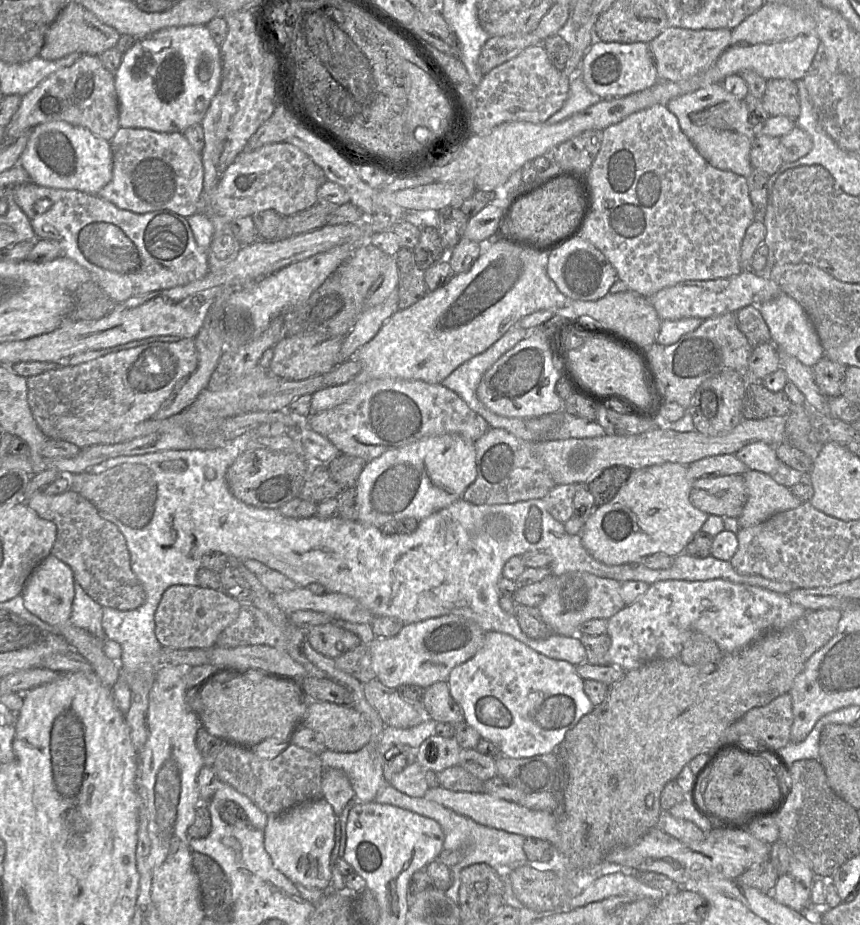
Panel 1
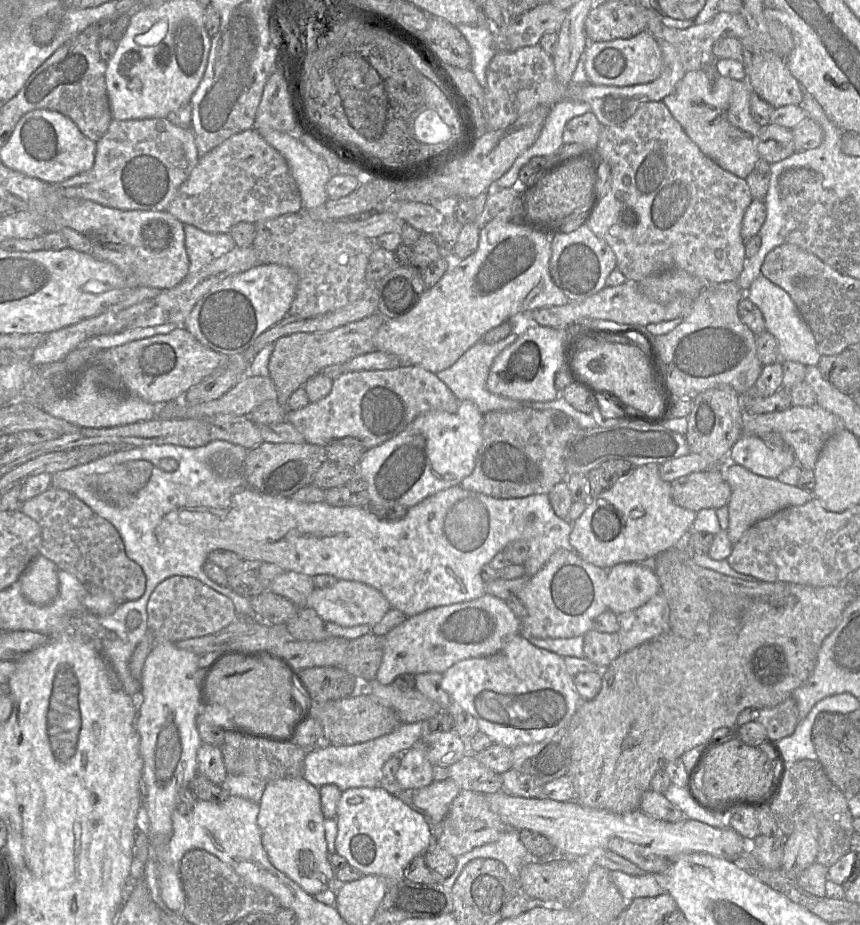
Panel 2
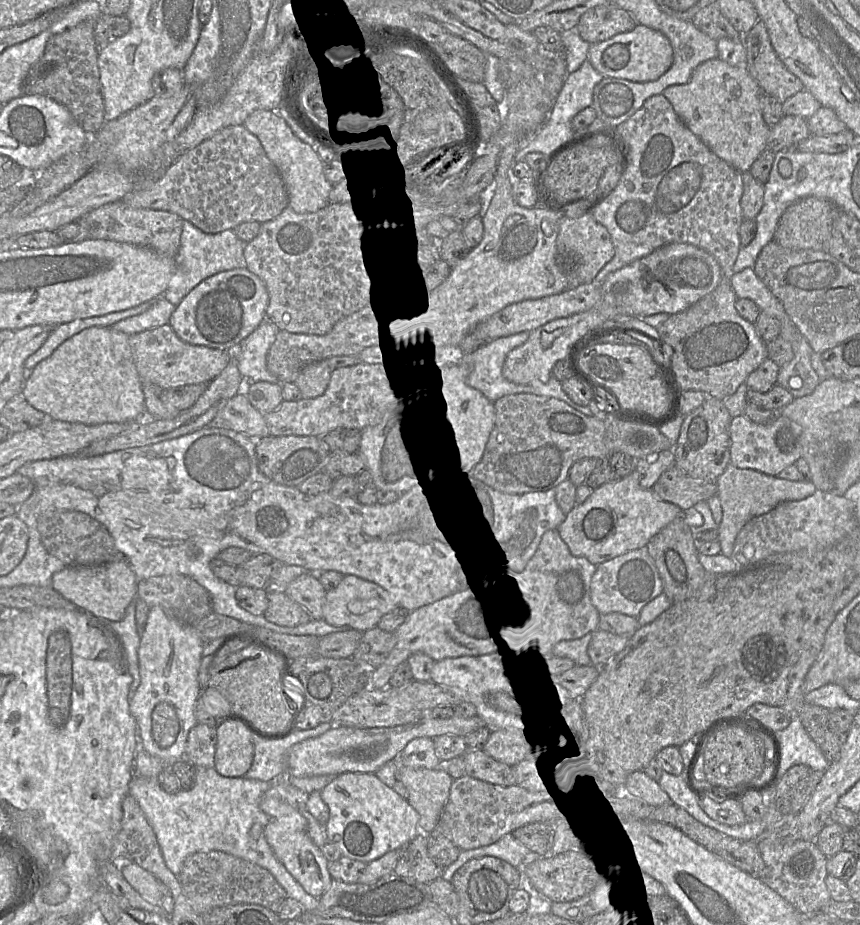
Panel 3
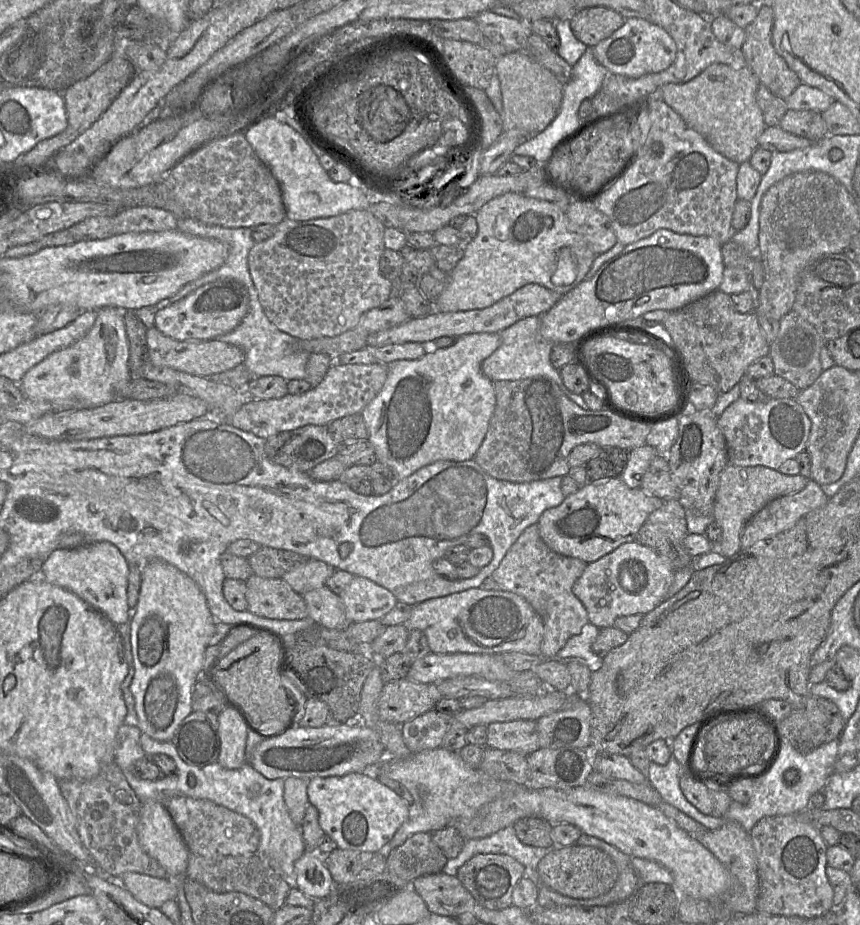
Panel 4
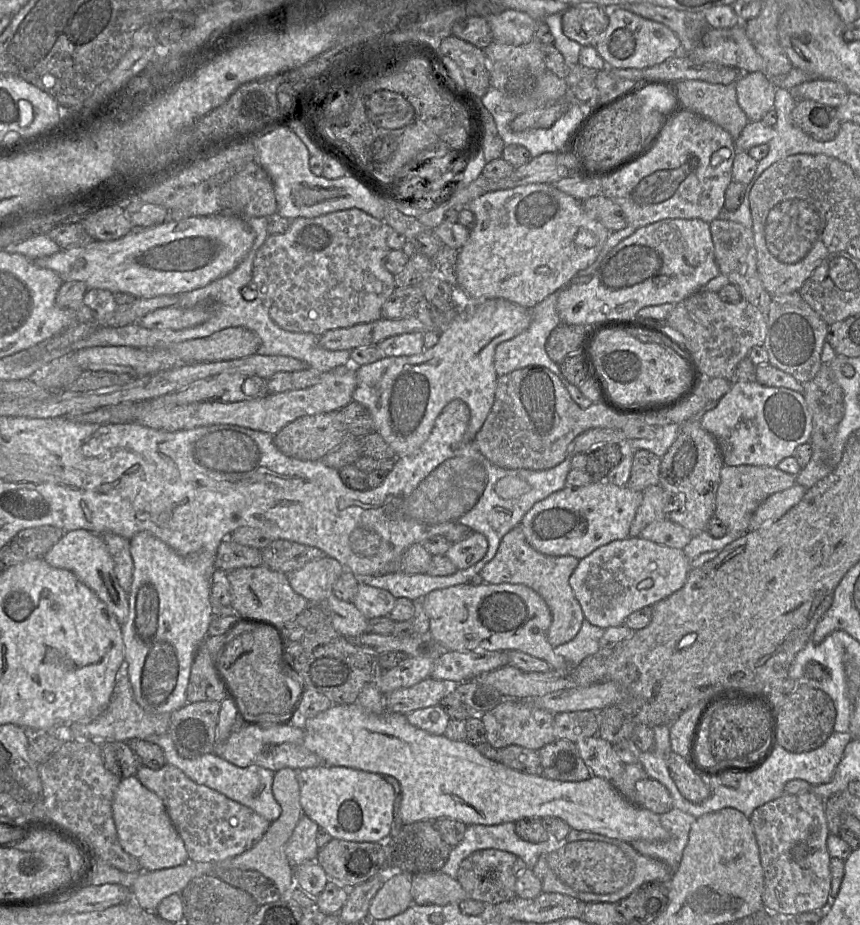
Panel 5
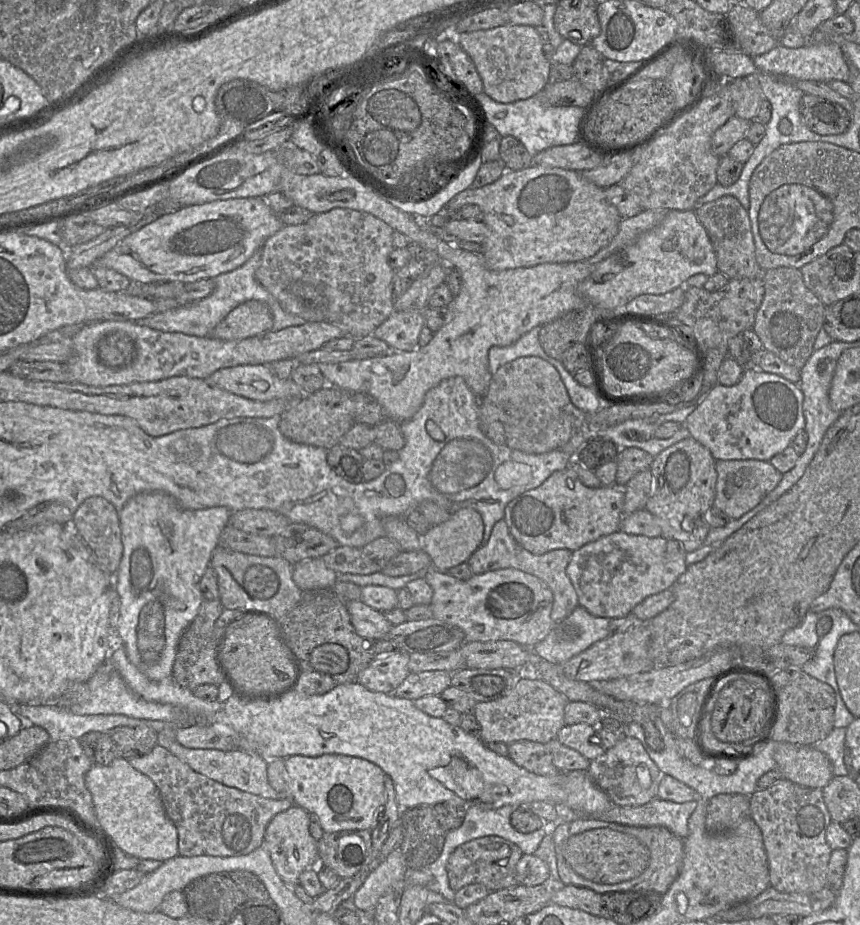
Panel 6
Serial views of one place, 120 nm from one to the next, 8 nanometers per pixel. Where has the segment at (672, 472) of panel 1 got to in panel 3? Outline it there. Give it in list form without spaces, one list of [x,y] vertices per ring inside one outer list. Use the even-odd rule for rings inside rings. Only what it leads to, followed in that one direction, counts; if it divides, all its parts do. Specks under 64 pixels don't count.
[[[634,470],[619,480],[608,482],[592,490],[584,503],[575,505],[566,514],[565,520],[559,525],[557,531],[572,555],[584,557],[597,566],[629,551],[645,548],[653,536],[673,520],[683,516],[683,513],[684,511],[675,504],[658,498],[652,489],[642,488]]]

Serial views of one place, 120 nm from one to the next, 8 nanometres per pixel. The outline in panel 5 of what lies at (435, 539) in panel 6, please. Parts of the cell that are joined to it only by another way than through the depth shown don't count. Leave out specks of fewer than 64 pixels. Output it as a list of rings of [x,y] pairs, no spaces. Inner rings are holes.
[[[474,531],[466,539],[452,543],[445,556],[458,569],[465,569],[479,562],[485,556],[487,549],[487,538],[483,534]]]

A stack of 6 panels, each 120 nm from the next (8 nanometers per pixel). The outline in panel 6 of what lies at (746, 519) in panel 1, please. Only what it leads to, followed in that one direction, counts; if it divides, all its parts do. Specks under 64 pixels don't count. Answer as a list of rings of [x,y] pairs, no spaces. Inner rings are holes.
[[[716,460],[716,496],[714,506],[731,520],[737,520],[753,510],[780,483],[783,474],[770,462],[761,460]]]

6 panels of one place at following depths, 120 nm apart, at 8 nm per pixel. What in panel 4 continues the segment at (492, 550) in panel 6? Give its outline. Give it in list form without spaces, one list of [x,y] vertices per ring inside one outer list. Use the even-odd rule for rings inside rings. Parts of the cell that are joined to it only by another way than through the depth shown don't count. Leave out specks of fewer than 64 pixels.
[[[537,524],[528,526],[508,549],[491,577],[499,590],[513,592],[524,598],[541,617],[544,635],[540,655],[555,658],[569,638],[578,635],[589,622],[583,603],[573,593],[573,585],[588,563],[551,550],[540,536]]]

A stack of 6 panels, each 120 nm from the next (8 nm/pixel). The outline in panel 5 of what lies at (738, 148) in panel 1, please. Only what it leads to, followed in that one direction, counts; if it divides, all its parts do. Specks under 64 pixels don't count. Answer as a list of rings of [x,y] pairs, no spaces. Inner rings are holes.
[[[701,80],[677,81],[668,85],[680,112],[691,111],[699,114],[725,129],[735,140],[749,120],[737,101],[735,83],[720,84]]]

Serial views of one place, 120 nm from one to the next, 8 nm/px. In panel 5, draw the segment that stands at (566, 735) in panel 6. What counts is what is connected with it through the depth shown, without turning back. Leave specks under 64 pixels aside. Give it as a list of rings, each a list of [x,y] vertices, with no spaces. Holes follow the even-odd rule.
[[[595,735],[592,737],[580,739],[575,744],[583,761],[591,770],[592,775],[611,781],[613,778],[621,773],[624,763],[614,752],[611,743],[600,738],[598,735]]]

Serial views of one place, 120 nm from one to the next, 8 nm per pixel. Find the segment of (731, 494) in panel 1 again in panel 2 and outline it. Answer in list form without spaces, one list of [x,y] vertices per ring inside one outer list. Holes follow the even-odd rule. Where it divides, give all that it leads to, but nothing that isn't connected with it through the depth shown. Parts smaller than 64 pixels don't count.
[[[723,469],[693,472],[670,483],[673,501],[694,512],[727,506],[731,496],[731,488]]]

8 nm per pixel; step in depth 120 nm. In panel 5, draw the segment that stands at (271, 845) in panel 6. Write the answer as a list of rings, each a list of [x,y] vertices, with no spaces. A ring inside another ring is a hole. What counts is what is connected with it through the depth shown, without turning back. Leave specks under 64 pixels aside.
[[[303,814],[299,819],[285,849],[287,859],[294,869],[317,860],[318,829],[319,825],[308,816]]]

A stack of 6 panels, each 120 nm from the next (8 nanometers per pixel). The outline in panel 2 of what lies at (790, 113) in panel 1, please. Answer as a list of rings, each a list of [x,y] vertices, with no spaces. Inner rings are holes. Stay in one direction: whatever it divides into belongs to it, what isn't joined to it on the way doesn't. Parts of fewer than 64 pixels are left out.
[[[773,51],[752,53],[752,63],[747,68],[747,83],[774,109],[787,105],[802,106],[803,88],[790,73],[785,58]]]

